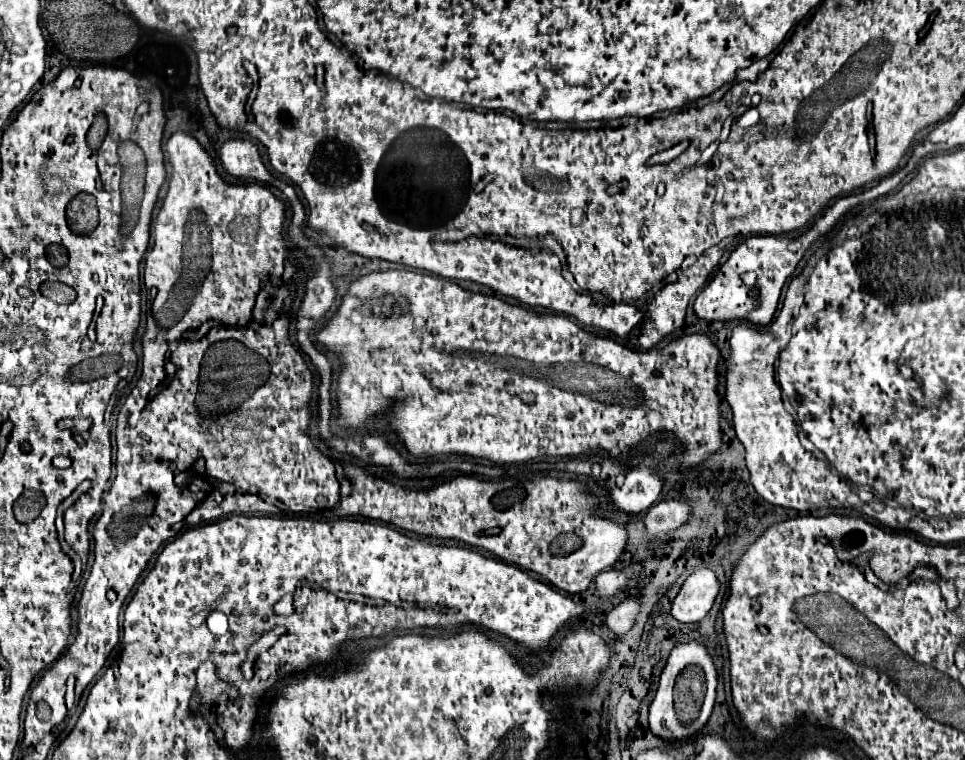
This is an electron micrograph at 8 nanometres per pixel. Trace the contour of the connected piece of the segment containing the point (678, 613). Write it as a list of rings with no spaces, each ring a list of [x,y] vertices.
[[[710,569],[694,571],[672,603],[672,617],[680,623],[698,623],[708,615],[718,595],[718,579]]]

